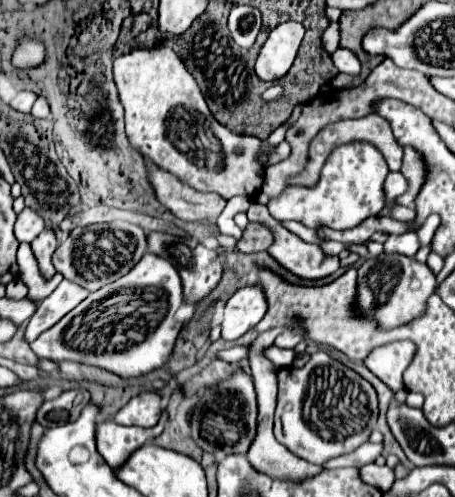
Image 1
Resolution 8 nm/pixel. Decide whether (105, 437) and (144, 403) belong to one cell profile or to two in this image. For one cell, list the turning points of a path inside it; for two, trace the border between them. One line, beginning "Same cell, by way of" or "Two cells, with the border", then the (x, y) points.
Two cells, with the border (113, 422), (116, 422), (118, 425), (123, 426), (136, 426), (143, 428), (155, 427), (158, 423)

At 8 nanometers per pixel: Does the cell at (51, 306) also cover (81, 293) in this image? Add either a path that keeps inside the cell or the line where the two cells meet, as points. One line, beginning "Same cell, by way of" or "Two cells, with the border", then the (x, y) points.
Same cell, by way of (66, 305)

